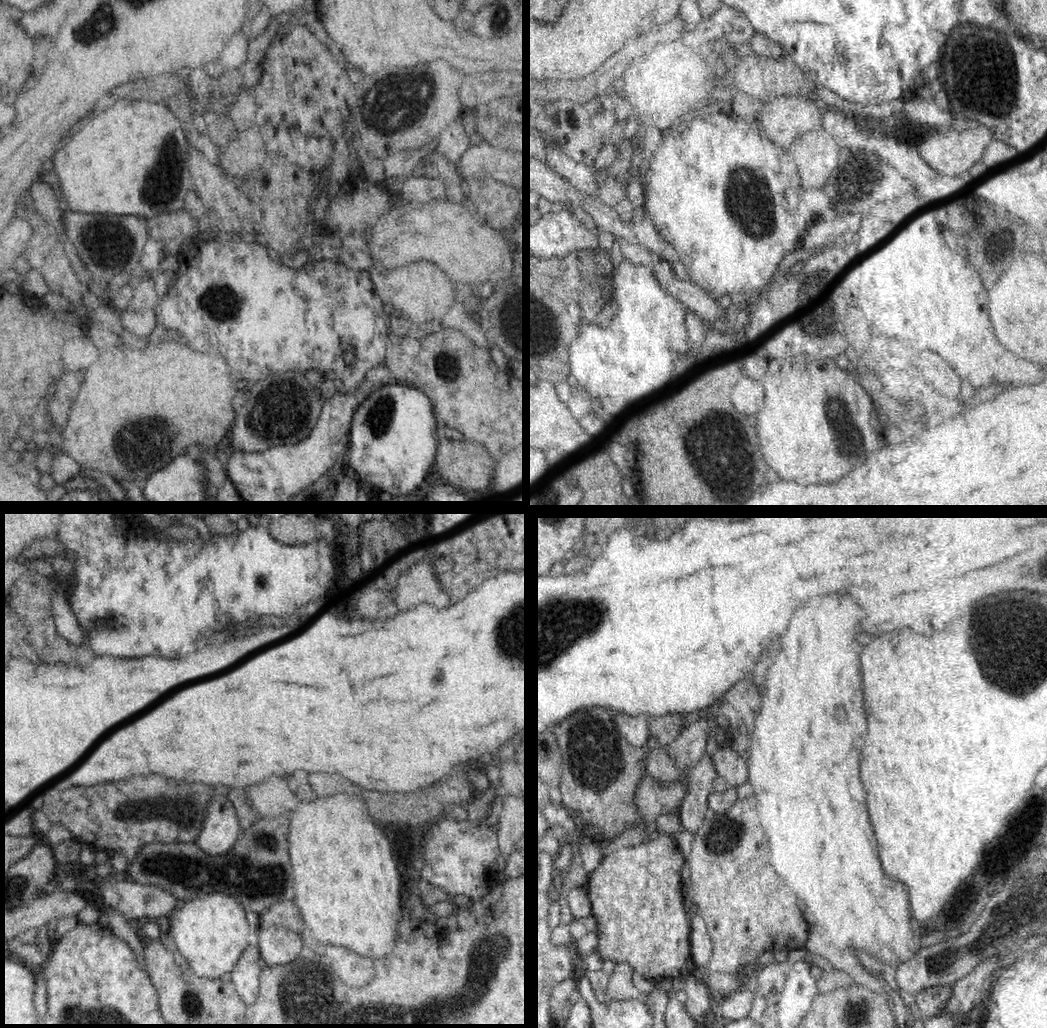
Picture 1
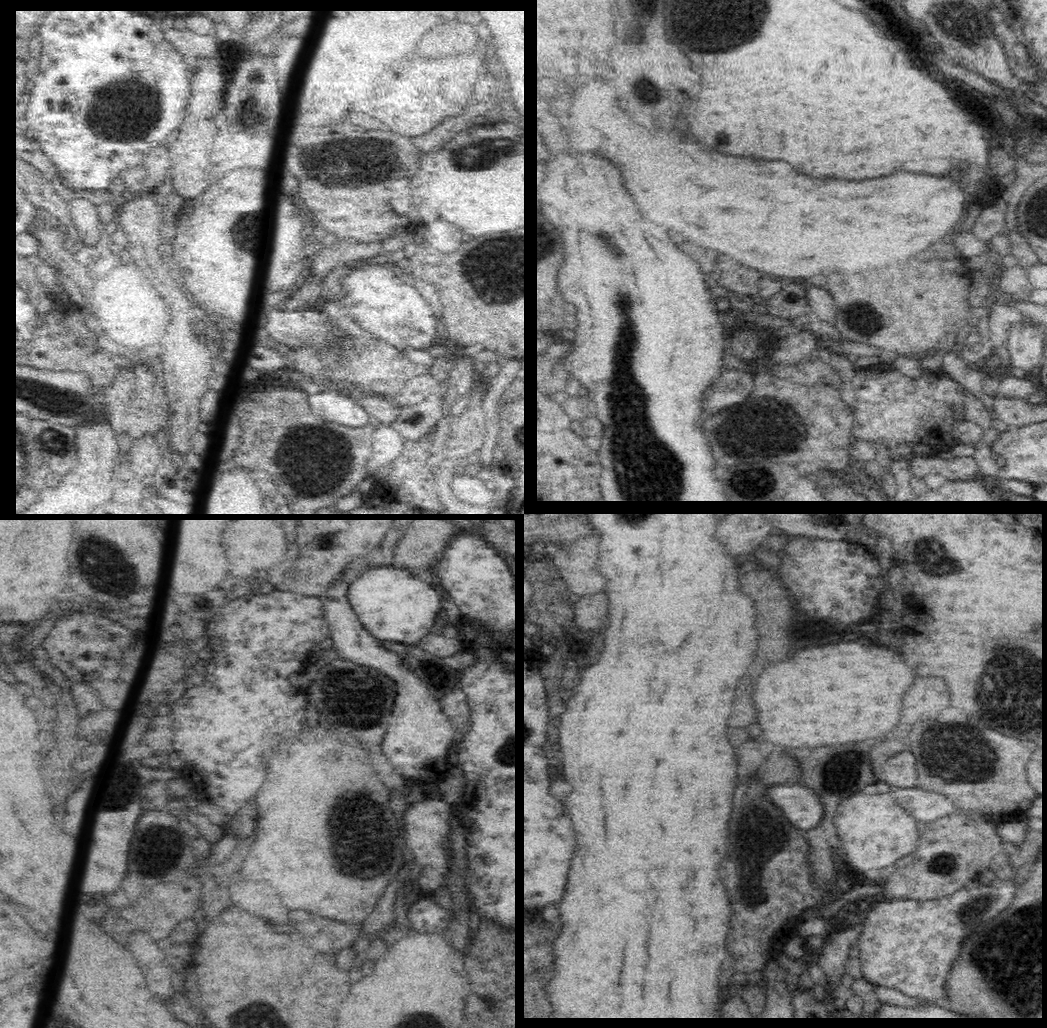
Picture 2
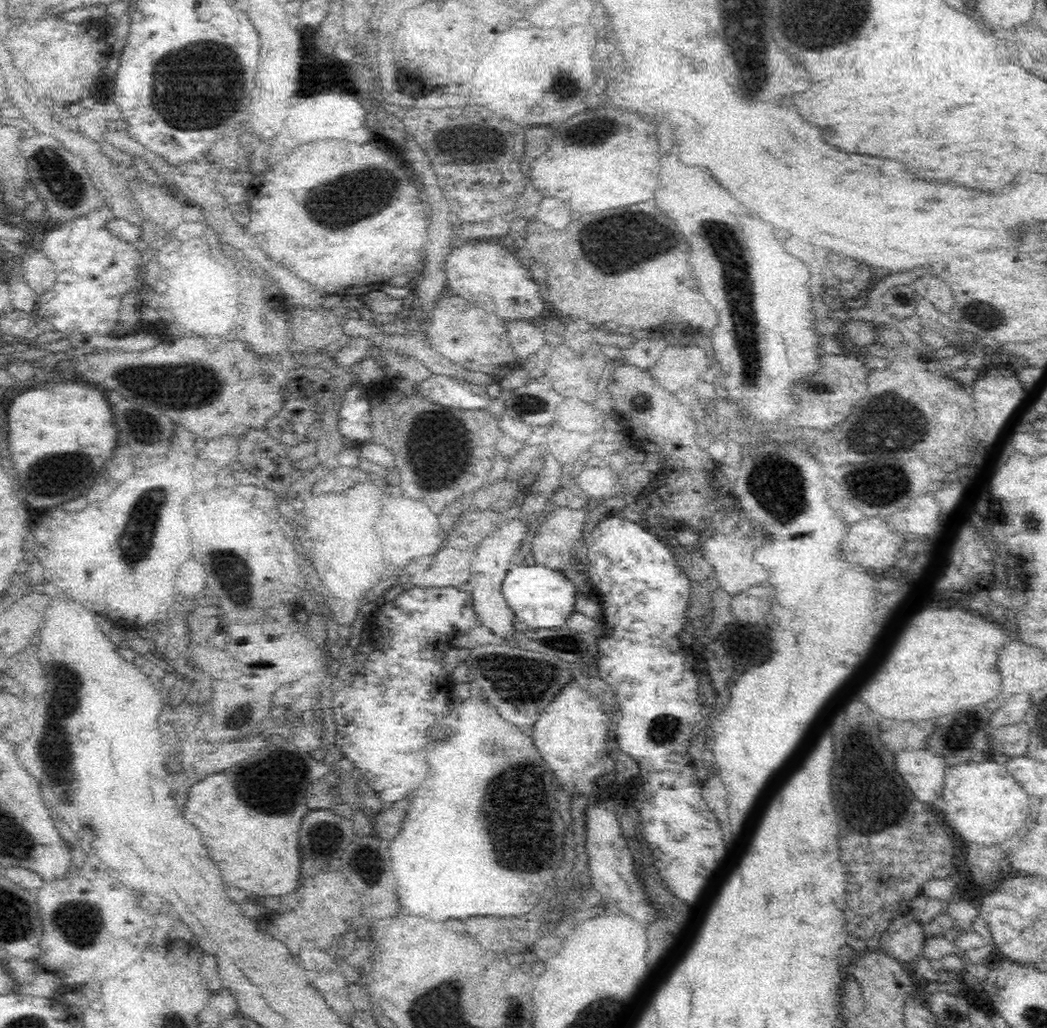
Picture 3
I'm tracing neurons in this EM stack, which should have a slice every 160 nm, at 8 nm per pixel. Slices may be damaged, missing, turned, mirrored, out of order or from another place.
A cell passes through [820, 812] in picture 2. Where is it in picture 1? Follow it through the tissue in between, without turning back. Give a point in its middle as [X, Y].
[222, 832]

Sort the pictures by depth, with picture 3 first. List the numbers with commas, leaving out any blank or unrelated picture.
3, 2, 1

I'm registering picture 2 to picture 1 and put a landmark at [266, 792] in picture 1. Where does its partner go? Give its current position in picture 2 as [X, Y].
[750, 759]

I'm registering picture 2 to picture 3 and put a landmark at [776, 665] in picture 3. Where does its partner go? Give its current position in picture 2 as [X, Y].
[624, 660]

